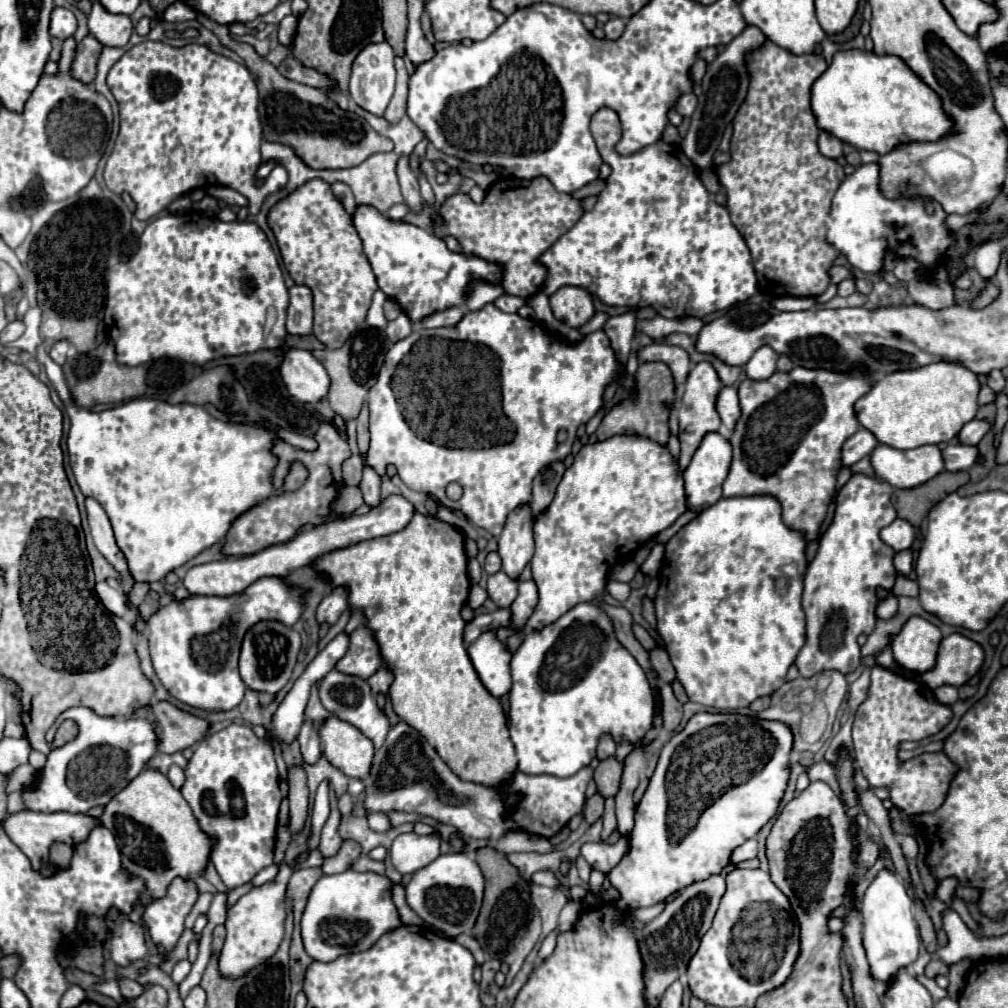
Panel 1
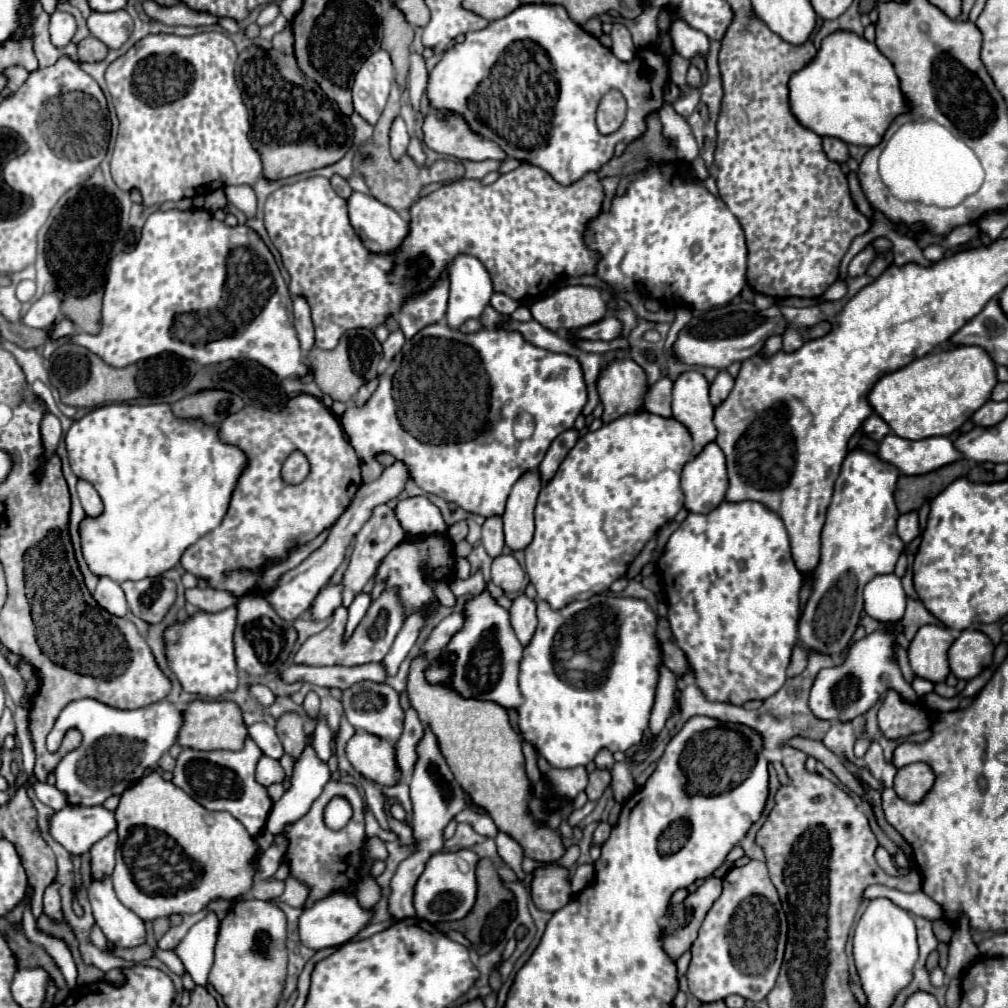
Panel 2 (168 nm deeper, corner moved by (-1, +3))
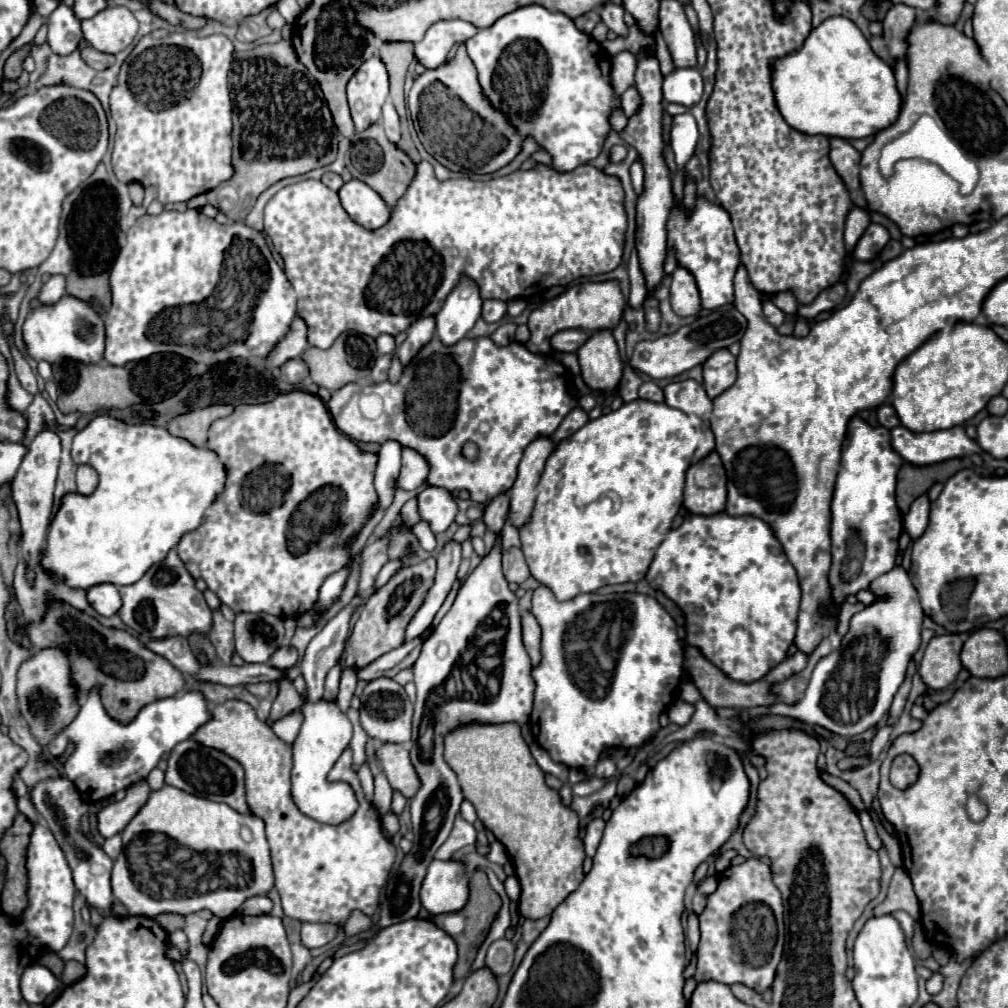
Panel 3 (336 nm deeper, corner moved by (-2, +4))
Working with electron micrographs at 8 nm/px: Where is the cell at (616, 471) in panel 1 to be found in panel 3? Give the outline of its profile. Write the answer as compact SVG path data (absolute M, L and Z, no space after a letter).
M633 400L629 404L623 404L619 410L609 412L597 420L587 422L581 430L577 430L569 440L563 440L561 444L557 444L557 448L553 450L553 454L549 456L547 464L545 464L545 472L541 476L539 482L539 494L537 494L537 502L535 502L535 510L531 514L531 522L525 524L523 528L519 528L521 534L521 544L523 544L523 554L527 556L527 566L531 570L531 576L541 582L543 586L551 588L551 592L555 594L557 600L571 600L577 594L583 592L595 592L601 586L607 584L621 584L621 582L639 582L645 578L647 568L653 560L655 548L663 542L665 534L671 528L671 522L675 518L675 514L681 508L683 502L683 484L685 484L685 470L691 464L691 456L697 448L697 436L695 436L695 428L689 422L689 418L675 408L669 406L661 406L657 402L649 402L649 400Z

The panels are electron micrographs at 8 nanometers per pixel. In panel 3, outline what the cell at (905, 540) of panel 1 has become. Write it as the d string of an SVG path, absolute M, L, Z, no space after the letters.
M919 496L913 504L911 510L905 514L905 530L911 536L911 540L917 540L929 522L929 498L927 496Z

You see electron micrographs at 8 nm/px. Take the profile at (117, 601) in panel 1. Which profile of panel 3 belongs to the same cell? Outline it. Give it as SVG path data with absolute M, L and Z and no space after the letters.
M97 584L87 590L87 598L101 616L115 616L121 608L119 588L115 584Z

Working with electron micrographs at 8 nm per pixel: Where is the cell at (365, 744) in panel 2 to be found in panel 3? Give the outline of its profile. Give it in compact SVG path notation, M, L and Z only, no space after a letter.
M385 742L377 748L375 758L377 758L379 766L383 768L391 788L401 792L405 798L413 798L421 784L415 774L415 768L409 760L409 750L403 744Z

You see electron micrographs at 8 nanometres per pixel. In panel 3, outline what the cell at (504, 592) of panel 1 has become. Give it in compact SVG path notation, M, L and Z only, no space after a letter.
M519 548L503 550L503 576L507 582L517 582L517 584L523 584L529 578L529 568Z

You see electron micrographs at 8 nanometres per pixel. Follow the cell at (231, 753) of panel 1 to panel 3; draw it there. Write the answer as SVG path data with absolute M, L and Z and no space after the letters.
M185 740L171 750L169 766L167 766L167 772L165 772L165 784L175 786L179 790L185 790L185 792L199 796L199 798L207 798L207 800L213 800L213 802L225 802L227 806L231 806L239 814L251 812L247 798L245 798L243 766L237 760L233 760L231 756L227 756L219 750L201 746L195 740Z

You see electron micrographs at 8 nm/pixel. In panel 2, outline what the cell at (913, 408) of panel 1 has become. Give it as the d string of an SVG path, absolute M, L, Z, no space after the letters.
M956 345L928 353L888 373L874 385L868 399L874 413L878 413L898 437L916 441L934 435L952 435L990 399L996 383L996 363L986 349Z

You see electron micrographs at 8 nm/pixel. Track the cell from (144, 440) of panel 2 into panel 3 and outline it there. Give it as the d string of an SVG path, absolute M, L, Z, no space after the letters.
M109 414L95 416L73 438L73 462L87 464L99 474L99 486L91 496L69 494L51 522L47 546L43 550L43 566L53 570L69 586L91 588L95 584L111 582L125 586L137 582L151 564L165 560L179 540L203 524L207 508L221 496L225 488L227 468L209 448L195 448L189 440L171 436L167 428L153 424L127 424Z

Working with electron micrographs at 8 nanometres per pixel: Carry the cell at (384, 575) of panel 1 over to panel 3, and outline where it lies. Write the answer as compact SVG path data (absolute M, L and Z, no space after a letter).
M473 722L473 724L465 724L465 726L459 726L455 730L451 730L447 736L445 736L445 760L447 764L453 768L453 772L457 774L459 778L459 784L461 784L461 790L463 790L463 796L475 806L477 810L477 816L479 820L485 824L485 828L489 828L495 838L507 848L507 854L511 858L511 862L515 864L515 870L517 870L517 878L521 882L521 900L519 900L519 910L523 916L527 918L543 918L543 916L549 916L581 882L583 882L583 860L585 860L585 850L583 850L583 842L579 842L577 834L579 834L579 818L577 814L571 810L571 808L565 808L559 800L559 792L557 790L551 790L547 784L545 784L545 774L543 770L537 766L537 762L533 760L531 752L529 752L529 746L525 744L525 740L521 738L521 728L515 724L515 722L507 722L507 724L479 724L479 722Z

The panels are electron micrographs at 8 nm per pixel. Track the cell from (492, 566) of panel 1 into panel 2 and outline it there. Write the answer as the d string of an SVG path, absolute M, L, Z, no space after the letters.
M494 515L488 517L482 525L482 545L486 547L488 555L498 557L504 549L504 533L502 533L502 517Z

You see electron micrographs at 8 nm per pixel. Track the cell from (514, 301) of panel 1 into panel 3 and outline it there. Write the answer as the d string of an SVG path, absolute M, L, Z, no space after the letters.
M485 300L483 302L483 318L487 322L499 322L507 314L507 302L503 300Z

